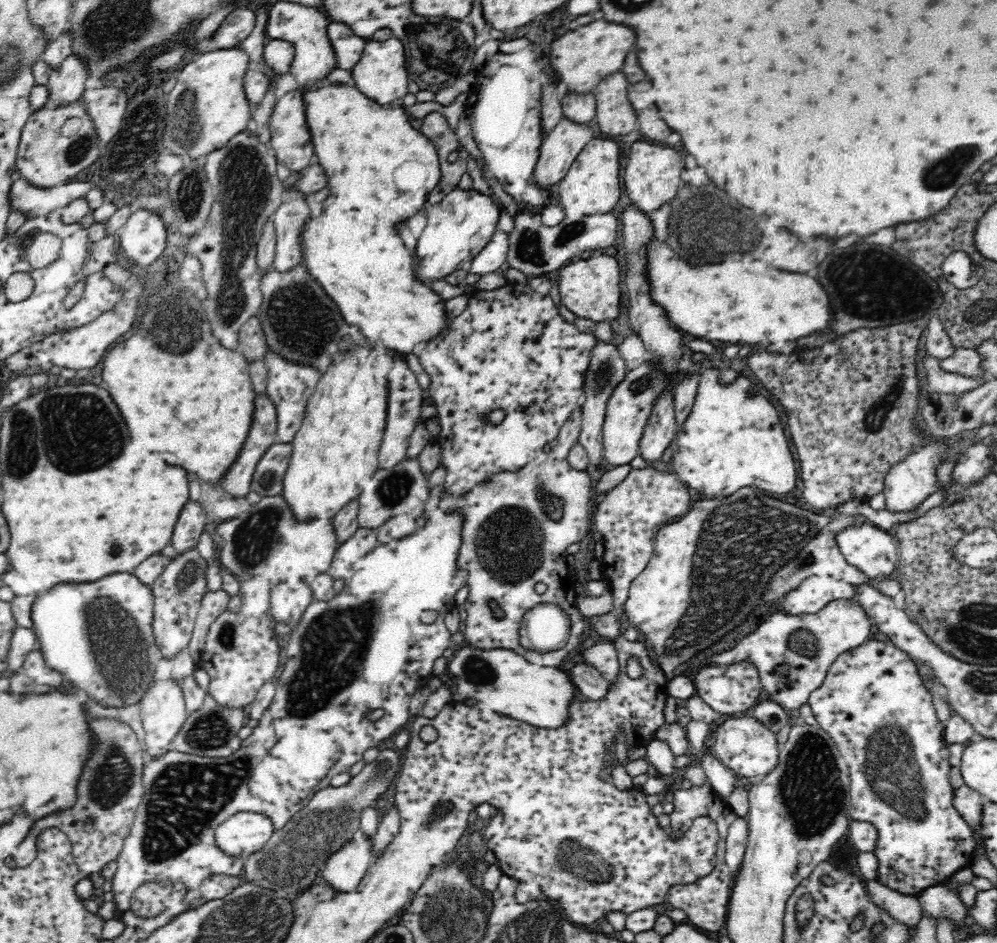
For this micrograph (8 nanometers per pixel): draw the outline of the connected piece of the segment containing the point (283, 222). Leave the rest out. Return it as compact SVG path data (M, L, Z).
M294 187L288 193L293 199L282 202L272 216L274 235L276 235L273 266L280 272L292 270L302 263L300 234L302 234L304 222L315 210L313 203L304 199L304 195Z

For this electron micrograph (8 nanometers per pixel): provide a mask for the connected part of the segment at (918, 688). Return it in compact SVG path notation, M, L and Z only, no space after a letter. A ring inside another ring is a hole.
M868 640L856 648L846 650L830 665L822 686L810 693L807 703L810 705L812 713L814 713L816 724L834 739L836 747L843 754L849 766L849 787L851 790L849 817L860 822L872 823L876 827L876 831L878 831L878 840L874 849L874 854L876 854L879 864L877 880L892 890L917 897L926 888L947 882L958 868L968 867L970 860L972 860L972 850L976 846L974 833L972 833L970 827L966 826L966 821L962 819L954 808L953 787L950 786L948 778L952 766L948 761L948 743L944 738L945 723L937 717L932 695L918 672L916 661L907 652L900 650L892 641Z

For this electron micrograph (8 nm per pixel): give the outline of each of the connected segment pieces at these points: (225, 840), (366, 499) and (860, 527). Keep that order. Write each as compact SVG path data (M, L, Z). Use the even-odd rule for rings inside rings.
M238 811L232 818L218 825L214 841L218 849L224 851L224 855L245 861L270 842L274 831L272 822L265 814Z
M404 457L393 469L377 469L364 484L363 492L358 498L359 508L357 522L360 530L376 530L390 518L407 514L413 520L423 516L429 489L426 476L420 471L416 458Z
M855 523L852 527L842 530L836 537L836 545L843 558L858 571L864 573L872 582L886 576L896 576L896 564L899 559L896 539L875 525Z

